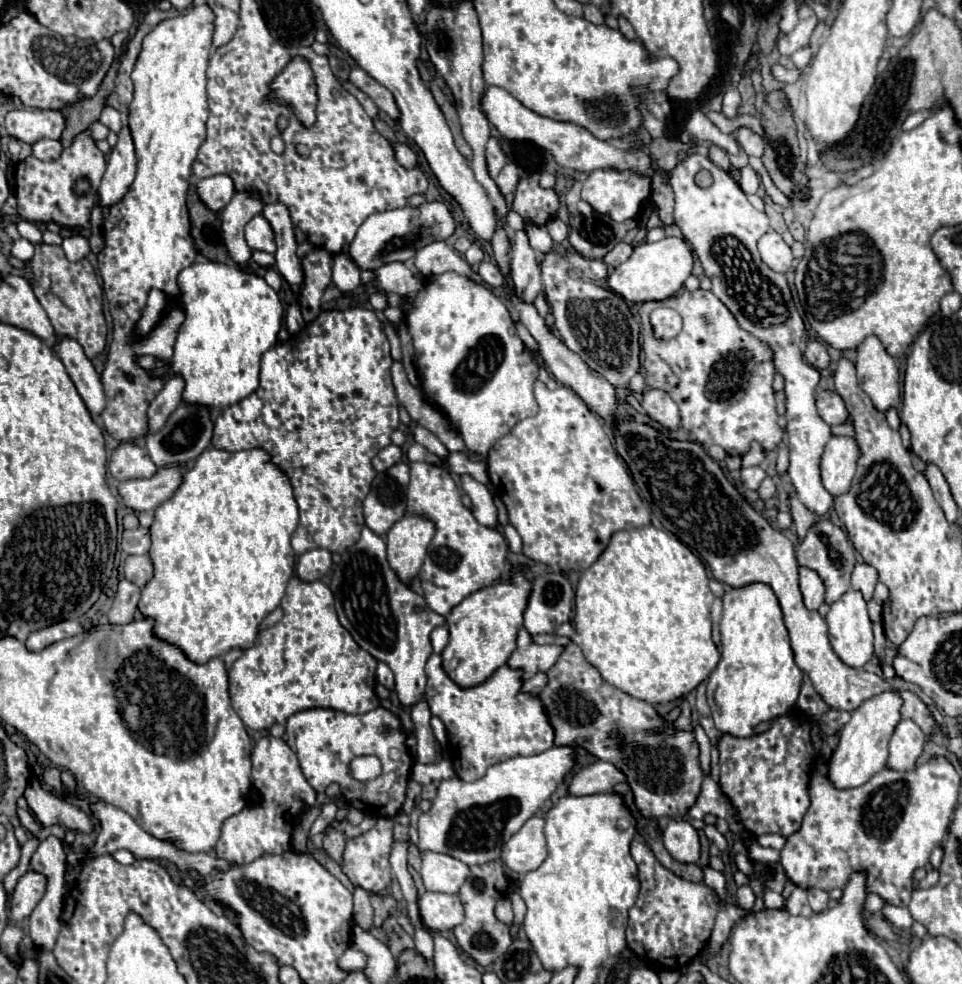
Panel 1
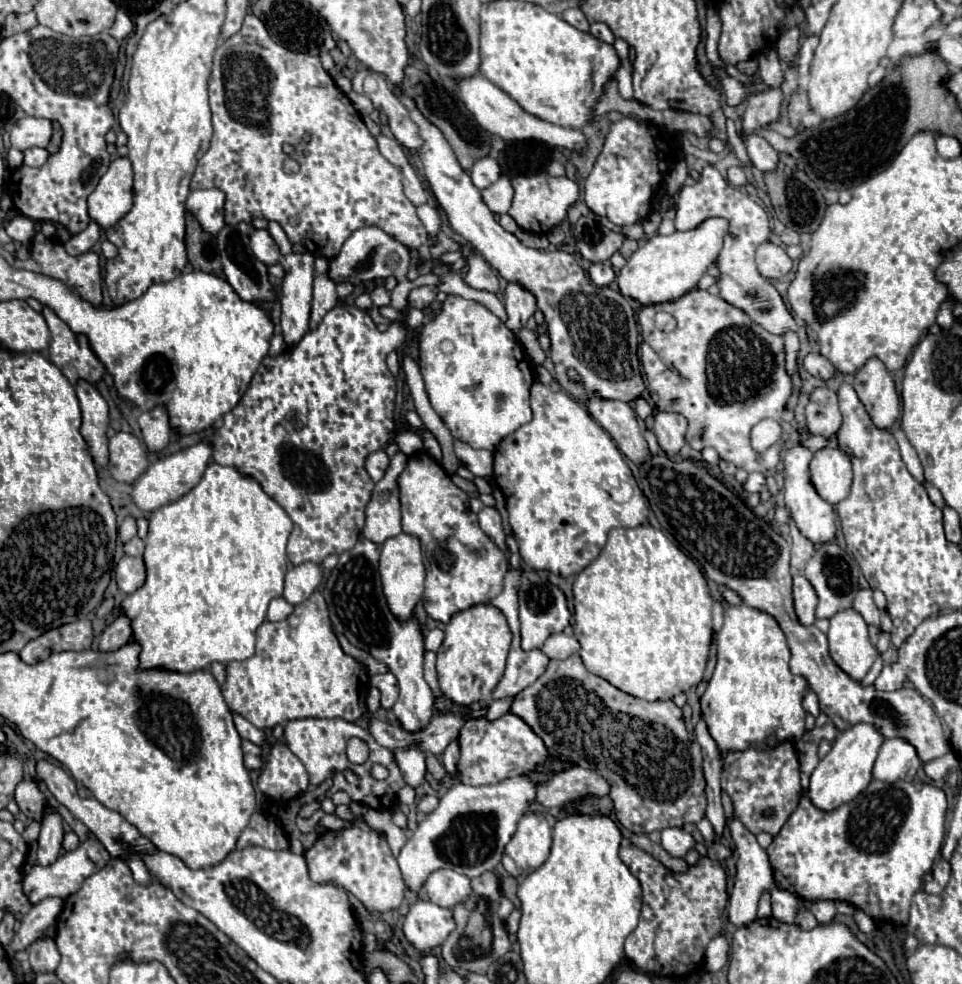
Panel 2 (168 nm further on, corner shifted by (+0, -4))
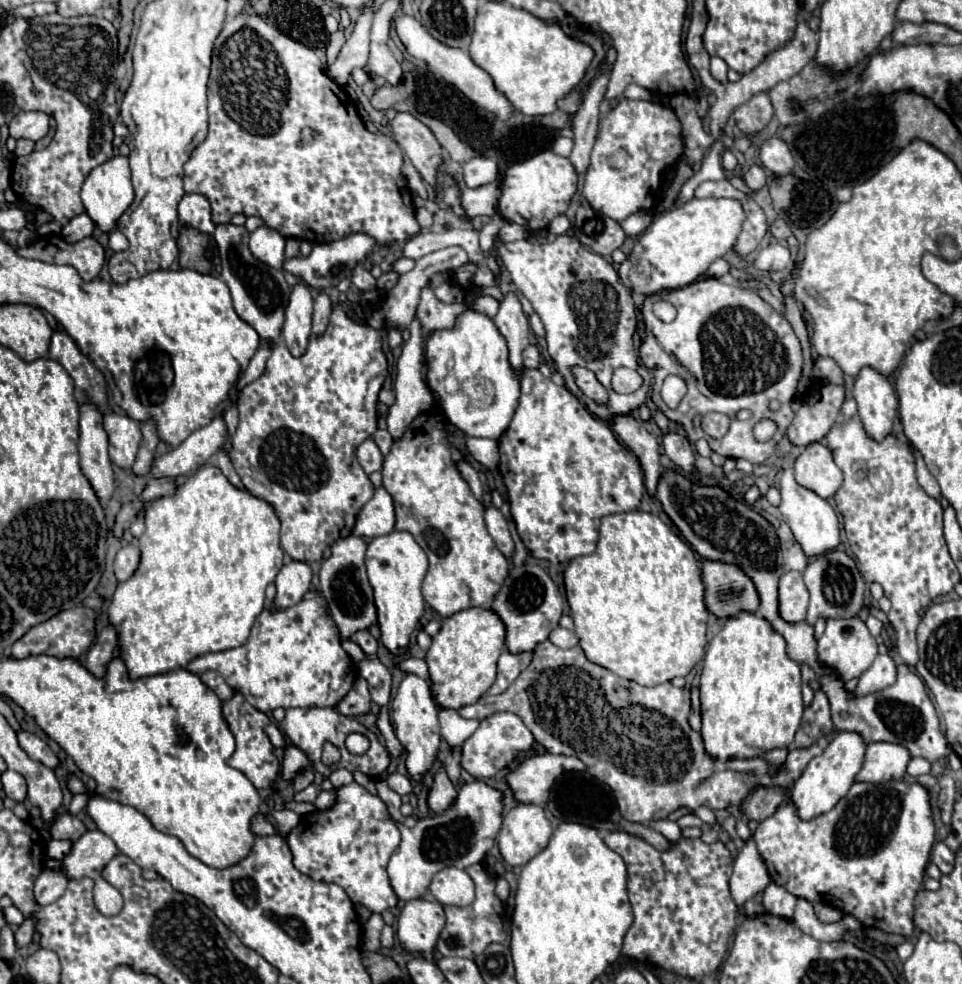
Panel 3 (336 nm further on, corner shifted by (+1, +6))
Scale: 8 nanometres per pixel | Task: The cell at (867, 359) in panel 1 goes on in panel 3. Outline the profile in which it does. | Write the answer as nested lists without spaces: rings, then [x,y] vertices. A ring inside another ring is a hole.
[[[862,368],[854,384],[854,400],[866,434],[880,442],[892,432],[898,398],[890,382],[872,368]]]

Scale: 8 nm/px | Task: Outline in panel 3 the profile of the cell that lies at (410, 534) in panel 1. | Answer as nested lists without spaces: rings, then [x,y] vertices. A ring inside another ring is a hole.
[[[394,530],[392,534],[378,536],[368,542],[364,566],[368,572],[370,586],[374,590],[374,604],[376,604],[382,644],[392,654],[400,656],[408,652],[410,634],[414,632],[414,628],[418,626],[418,620],[424,614],[424,598],[420,592],[420,584],[428,570],[428,558],[408,532]]]

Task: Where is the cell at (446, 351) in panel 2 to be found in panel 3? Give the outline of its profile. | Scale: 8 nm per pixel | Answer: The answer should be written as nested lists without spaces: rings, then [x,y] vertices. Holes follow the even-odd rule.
[[[474,310],[460,314],[452,330],[436,330],[426,340],[426,384],[440,412],[466,436],[498,440],[508,428],[520,398],[520,382],[508,362],[508,346],[496,324]]]

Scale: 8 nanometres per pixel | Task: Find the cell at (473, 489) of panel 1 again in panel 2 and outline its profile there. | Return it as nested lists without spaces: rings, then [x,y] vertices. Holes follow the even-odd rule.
[[[485,506],[479,514],[479,526],[481,530],[501,548],[507,552],[507,544],[505,544],[505,532],[503,532],[503,526],[501,526],[501,516],[497,512],[497,508],[491,508],[491,506]]]

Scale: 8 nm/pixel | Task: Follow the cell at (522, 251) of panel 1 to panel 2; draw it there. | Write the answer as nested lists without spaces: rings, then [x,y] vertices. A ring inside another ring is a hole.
[[[509,282],[505,290],[505,310],[507,310],[507,328],[513,332],[519,332],[525,328],[527,320],[535,314],[537,310],[537,298],[533,292],[523,288],[517,282]]]

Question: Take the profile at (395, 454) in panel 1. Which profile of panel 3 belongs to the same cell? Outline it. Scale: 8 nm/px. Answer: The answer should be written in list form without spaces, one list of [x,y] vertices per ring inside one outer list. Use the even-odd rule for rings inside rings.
[[[372,438],[364,440],[364,442],[356,448],[356,458],[358,458],[358,462],[360,462],[360,466],[362,466],[362,470],[364,470],[366,474],[372,474],[372,472],[380,470],[382,460],[384,460],[380,448],[374,444]]]

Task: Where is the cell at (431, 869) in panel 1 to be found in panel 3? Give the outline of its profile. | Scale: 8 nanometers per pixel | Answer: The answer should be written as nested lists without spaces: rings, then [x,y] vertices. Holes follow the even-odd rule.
[[[454,866],[440,870],[430,884],[430,892],[442,906],[470,906],[474,902],[474,882]]]

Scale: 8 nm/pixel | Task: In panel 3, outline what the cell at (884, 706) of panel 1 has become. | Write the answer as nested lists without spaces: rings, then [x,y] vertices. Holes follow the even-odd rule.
[[[838,732],[832,738],[832,742],[828,744],[828,748],[820,756],[810,760],[810,764],[806,766],[806,770],[802,772],[802,776],[794,782],[794,786],[790,790],[790,800],[792,800],[800,820],[812,820],[814,816],[826,814],[828,810],[832,810],[836,806],[836,802],[854,784],[856,770],[860,770],[860,762],[864,760],[864,750],[866,750],[866,744],[860,738],[860,734]]]

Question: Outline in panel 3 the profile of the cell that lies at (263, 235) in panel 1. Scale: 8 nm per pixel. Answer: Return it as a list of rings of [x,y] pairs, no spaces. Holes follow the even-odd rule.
[[[260,226],[250,234],[250,252],[254,254],[254,258],[276,270],[282,270],[284,264],[284,244],[284,236],[268,226]]]

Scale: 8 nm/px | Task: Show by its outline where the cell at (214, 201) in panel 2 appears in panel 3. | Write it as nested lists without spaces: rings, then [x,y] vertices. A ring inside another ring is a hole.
[[[186,194],[178,204],[178,218],[182,226],[190,226],[202,234],[214,234],[210,204],[202,194]]]

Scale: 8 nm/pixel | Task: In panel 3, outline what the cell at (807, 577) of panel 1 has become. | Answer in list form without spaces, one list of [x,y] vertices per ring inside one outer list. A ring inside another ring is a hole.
[[[784,572],[778,584],[778,610],[782,620],[796,624],[804,620],[808,608],[808,590],[800,572]]]

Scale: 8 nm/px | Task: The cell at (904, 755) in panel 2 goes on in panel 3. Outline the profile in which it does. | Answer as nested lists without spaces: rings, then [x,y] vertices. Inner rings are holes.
[[[870,742],[864,754],[860,772],[854,776],[856,782],[888,782],[902,780],[910,762],[908,750],[892,742]]]

